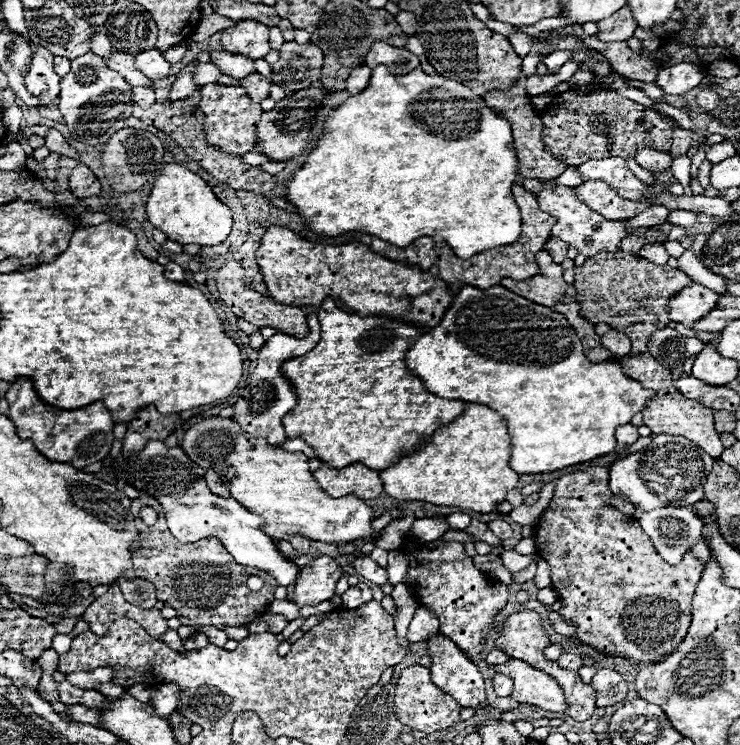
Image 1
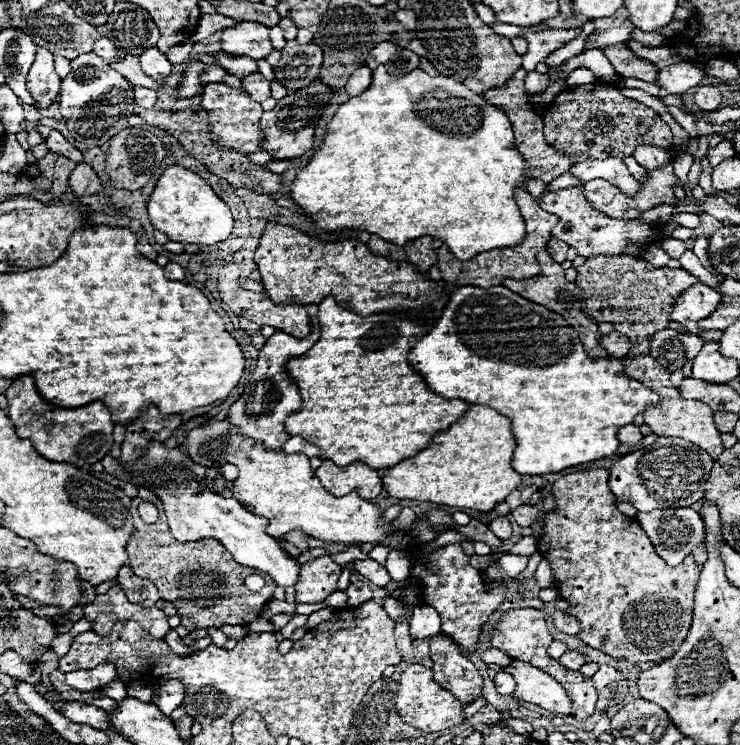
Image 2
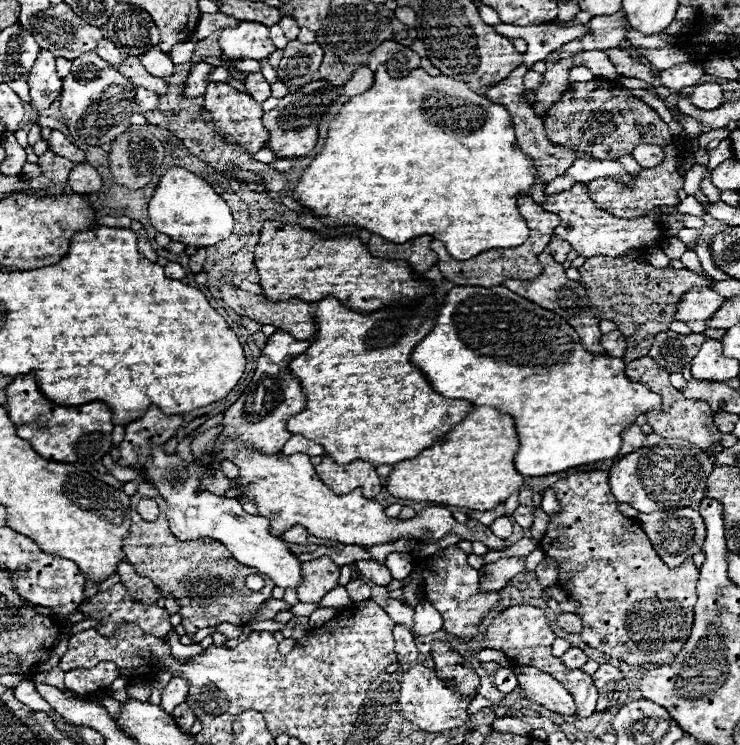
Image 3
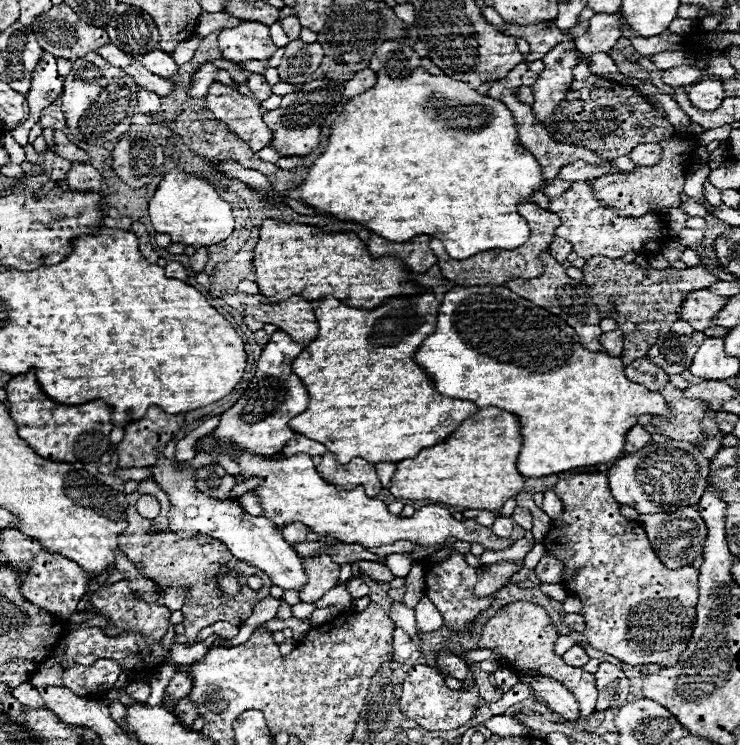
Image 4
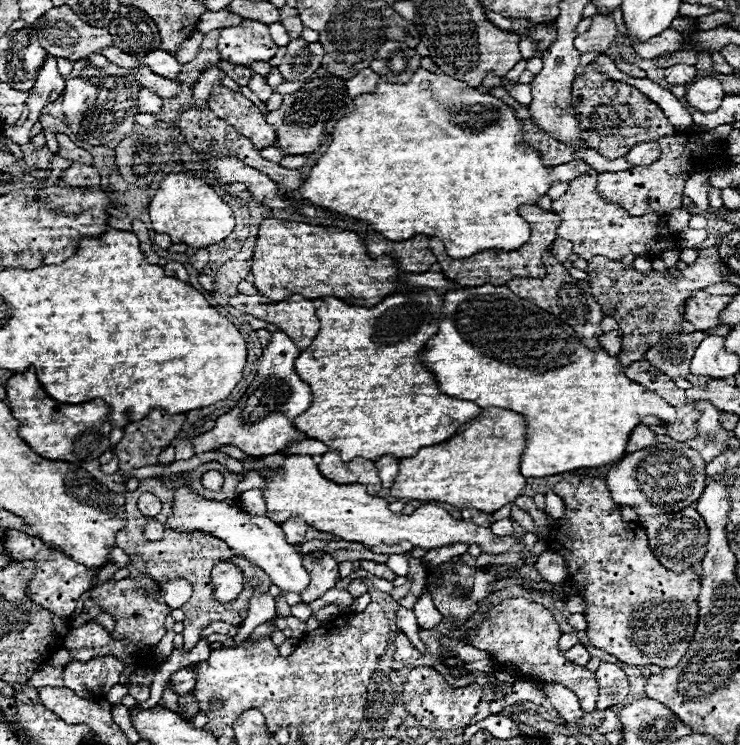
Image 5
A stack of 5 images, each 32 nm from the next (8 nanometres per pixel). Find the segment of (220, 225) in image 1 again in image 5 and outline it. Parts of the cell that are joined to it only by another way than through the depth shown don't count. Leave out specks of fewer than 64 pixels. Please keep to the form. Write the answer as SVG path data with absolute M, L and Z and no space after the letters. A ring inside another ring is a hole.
M170 174L162 180L148 212L154 232L168 234L172 244L186 244L190 248L206 248L222 242L234 228L234 214L230 206L206 182L200 178L188 178L184 174Z

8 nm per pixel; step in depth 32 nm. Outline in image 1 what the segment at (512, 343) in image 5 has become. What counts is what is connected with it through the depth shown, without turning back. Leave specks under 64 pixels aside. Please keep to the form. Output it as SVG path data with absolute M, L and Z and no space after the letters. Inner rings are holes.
M474 286L460 288L444 312L440 326L432 328L410 346L406 364L412 374L422 378L428 392L448 400L486 404L496 410L510 426L510 468L518 474L556 472L612 454L616 448L616 428L628 424L634 414L642 412L648 400L658 398L654 390L642 388L636 380L624 376L618 362L590 362L576 330L562 314L530 302L504 286L492 286L488 290Z

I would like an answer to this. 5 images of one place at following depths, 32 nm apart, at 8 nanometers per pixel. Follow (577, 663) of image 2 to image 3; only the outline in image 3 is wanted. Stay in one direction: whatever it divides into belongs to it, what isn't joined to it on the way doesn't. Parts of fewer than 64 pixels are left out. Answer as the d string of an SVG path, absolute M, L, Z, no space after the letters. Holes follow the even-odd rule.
M570 648L564 656L562 656L562 662L570 668L582 668L586 662L588 662L588 656L580 650L580 648Z

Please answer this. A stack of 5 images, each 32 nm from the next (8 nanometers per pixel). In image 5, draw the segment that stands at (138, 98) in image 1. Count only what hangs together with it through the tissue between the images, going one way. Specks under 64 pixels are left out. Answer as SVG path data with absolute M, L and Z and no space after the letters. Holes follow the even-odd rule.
M142 88L142 90L140 90L140 94L138 94L138 112L158 114L158 112L160 112L160 108L162 108L162 100L160 100L154 92L150 92L150 90Z

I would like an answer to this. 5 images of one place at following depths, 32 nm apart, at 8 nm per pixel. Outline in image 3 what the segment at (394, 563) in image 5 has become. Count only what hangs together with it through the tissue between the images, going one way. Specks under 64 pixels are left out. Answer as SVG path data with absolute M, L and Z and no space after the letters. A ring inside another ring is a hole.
M392 552L386 558L386 567L396 580L404 580L410 572L412 572L412 556L410 554L400 554L400 552Z

